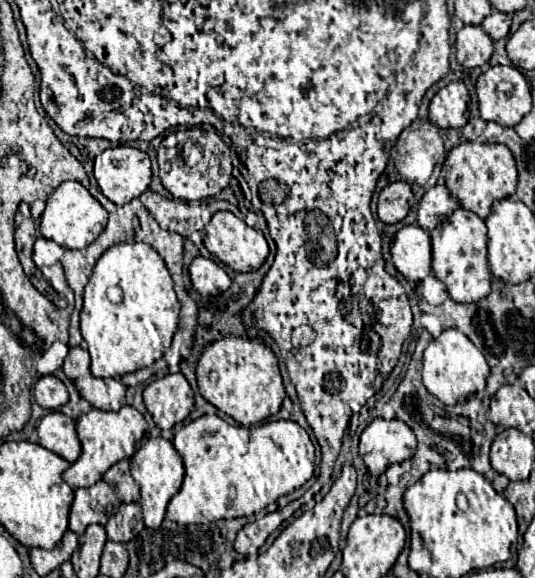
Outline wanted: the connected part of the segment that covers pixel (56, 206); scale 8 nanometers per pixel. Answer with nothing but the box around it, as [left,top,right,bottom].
[40,181,108,249]

